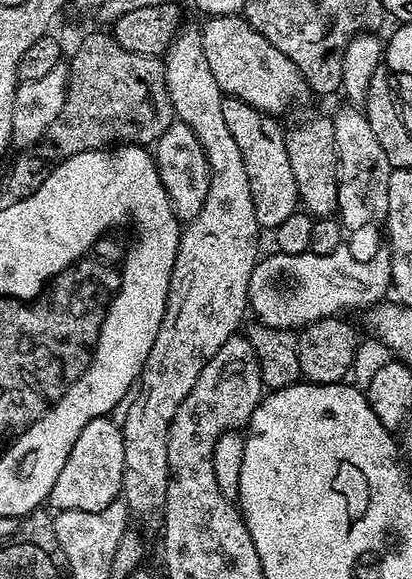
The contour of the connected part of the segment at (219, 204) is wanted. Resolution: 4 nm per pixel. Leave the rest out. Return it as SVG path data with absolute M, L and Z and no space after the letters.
M183 27L174 37L170 49L164 54L164 71L166 89L174 107L175 117L192 130L206 155L210 185L203 208L196 214L194 220L182 228L176 260L172 266L164 318L160 322L156 342L152 342L152 350L148 350L148 358L140 373L136 395L129 401L130 409L127 410L126 417L120 420L124 438L124 478L121 499L125 500L127 509L133 515L135 512L138 516L155 515L154 517L157 517L160 510L166 506L166 487L170 481L168 430L172 426L172 418L176 418L180 402L184 402L192 386L196 386L196 378L200 378L200 370L204 370L212 354L216 354L216 350L224 346L224 342L228 342L228 338L239 331L243 323L242 311L245 313L248 308L246 299L248 282L252 278L252 270L260 259L260 251L258 252L260 225L256 218L256 210L252 206L252 190L248 182L248 169L244 167L244 154L240 154L240 146L236 146L236 138L232 138L228 125L224 122L222 105L224 94L220 86L216 86L216 78L212 78L212 69L208 67L208 58L204 58L202 37L197 27Z

